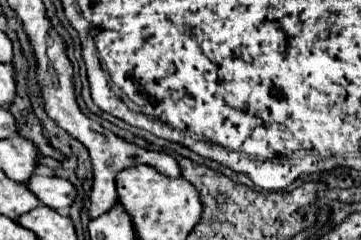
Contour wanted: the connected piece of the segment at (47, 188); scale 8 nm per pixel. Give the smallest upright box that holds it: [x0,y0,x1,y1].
[27,175,77,213]

